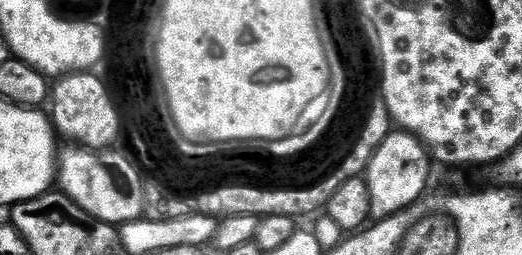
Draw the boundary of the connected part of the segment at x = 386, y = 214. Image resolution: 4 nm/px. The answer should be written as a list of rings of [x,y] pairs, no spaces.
[[[405,130],[391,131],[370,159],[364,173],[366,185],[370,187],[371,217],[389,218],[419,203],[425,197],[422,195],[430,180],[430,164],[432,165],[432,160],[428,149],[417,136],[412,136]]]

